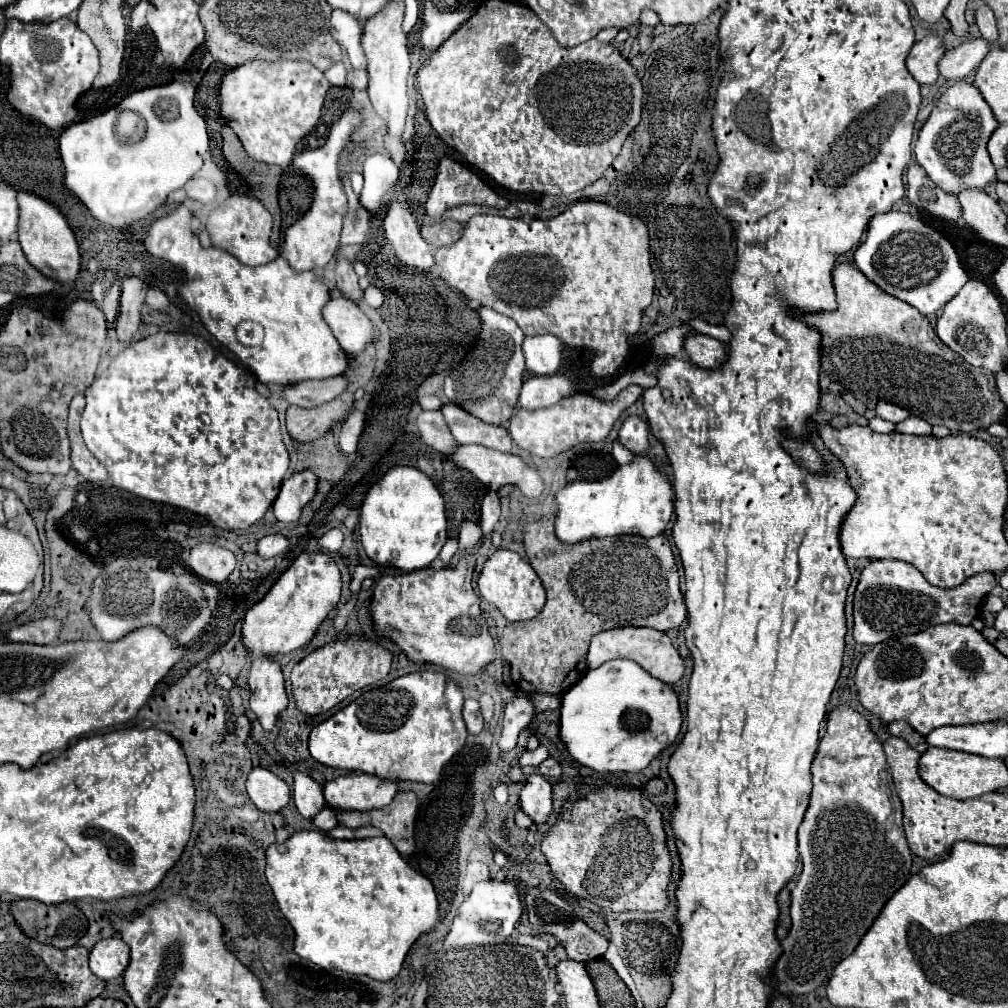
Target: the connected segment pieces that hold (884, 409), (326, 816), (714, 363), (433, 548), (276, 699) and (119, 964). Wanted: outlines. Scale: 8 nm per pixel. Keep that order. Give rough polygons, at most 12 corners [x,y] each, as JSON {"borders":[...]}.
{"borders":[[[878,402],[876,414],[884,420],[902,422],[908,412],[890,402]],[[323,808],[312,824],[323,832],[338,825],[336,814]],[[706,334],[686,336],[684,350],[706,370],[726,362],[726,346]],[[396,466],[362,504],[378,566],[428,568],[446,542],[444,498]],[[252,660],[250,710],[274,728],[288,708],[280,666]],[[118,936],[90,950],[90,970],[100,980],[128,966],[128,946]]]}

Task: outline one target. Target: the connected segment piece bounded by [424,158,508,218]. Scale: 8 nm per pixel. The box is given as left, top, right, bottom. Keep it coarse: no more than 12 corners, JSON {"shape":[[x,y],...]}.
{"shape":[[442,158],[424,202],[428,216],[460,204],[506,208],[470,170]]}

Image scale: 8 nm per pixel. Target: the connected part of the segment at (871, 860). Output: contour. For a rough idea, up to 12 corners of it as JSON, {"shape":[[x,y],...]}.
{"shape":[[834,708],[798,830],[778,990],[816,990],[906,884],[868,720]]}

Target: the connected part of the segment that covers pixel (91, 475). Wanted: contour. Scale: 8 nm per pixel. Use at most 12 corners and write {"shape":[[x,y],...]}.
{"shape":[[84,396],[70,402],[68,438],[72,466],[86,480],[106,480],[106,468],[90,454],[80,434]]}

